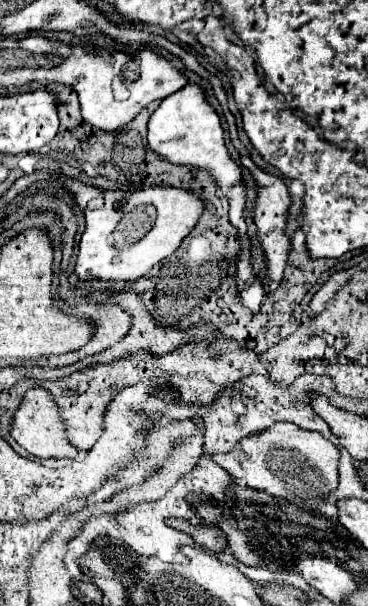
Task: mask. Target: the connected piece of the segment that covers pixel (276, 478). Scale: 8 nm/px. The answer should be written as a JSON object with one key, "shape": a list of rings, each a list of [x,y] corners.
{"shape":[[[275,422],[271,428],[255,432],[253,436],[241,438],[239,446],[235,446],[227,454],[213,454],[213,460],[223,466],[233,478],[237,478],[241,484],[255,488],[255,490],[265,490],[267,494],[273,494],[277,498],[283,498],[291,504],[297,504],[301,508],[317,510],[317,506],[331,494],[331,490],[337,488],[337,460],[339,460],[339,450],[325,440],[319,432],[313,430],[303,430],[295,426],[293,422]]]}

